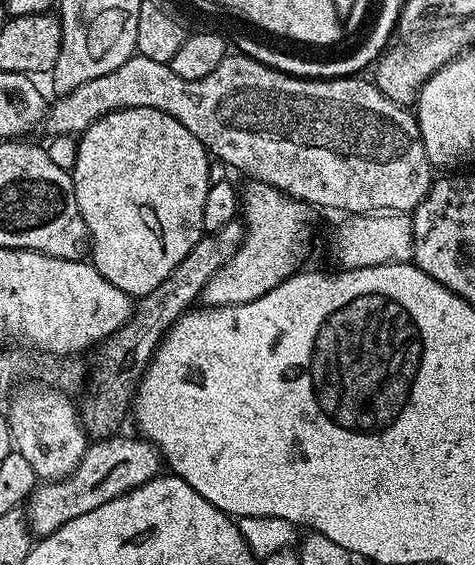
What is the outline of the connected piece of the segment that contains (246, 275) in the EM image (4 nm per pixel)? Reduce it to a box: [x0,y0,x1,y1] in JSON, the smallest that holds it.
[200,182,314,308]

